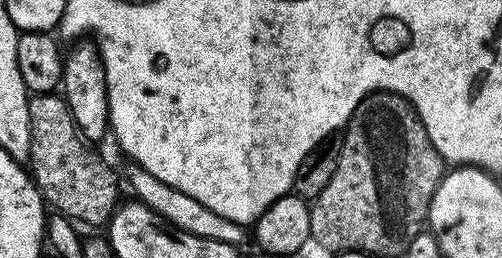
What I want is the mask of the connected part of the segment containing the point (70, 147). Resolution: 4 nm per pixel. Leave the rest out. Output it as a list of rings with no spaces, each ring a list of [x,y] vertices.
[[[54,93],[29,98],[29,172],[45,202],[72,221],[105,226],[119,204],[118,177],[103,159],[88,148],[65,100]]]

